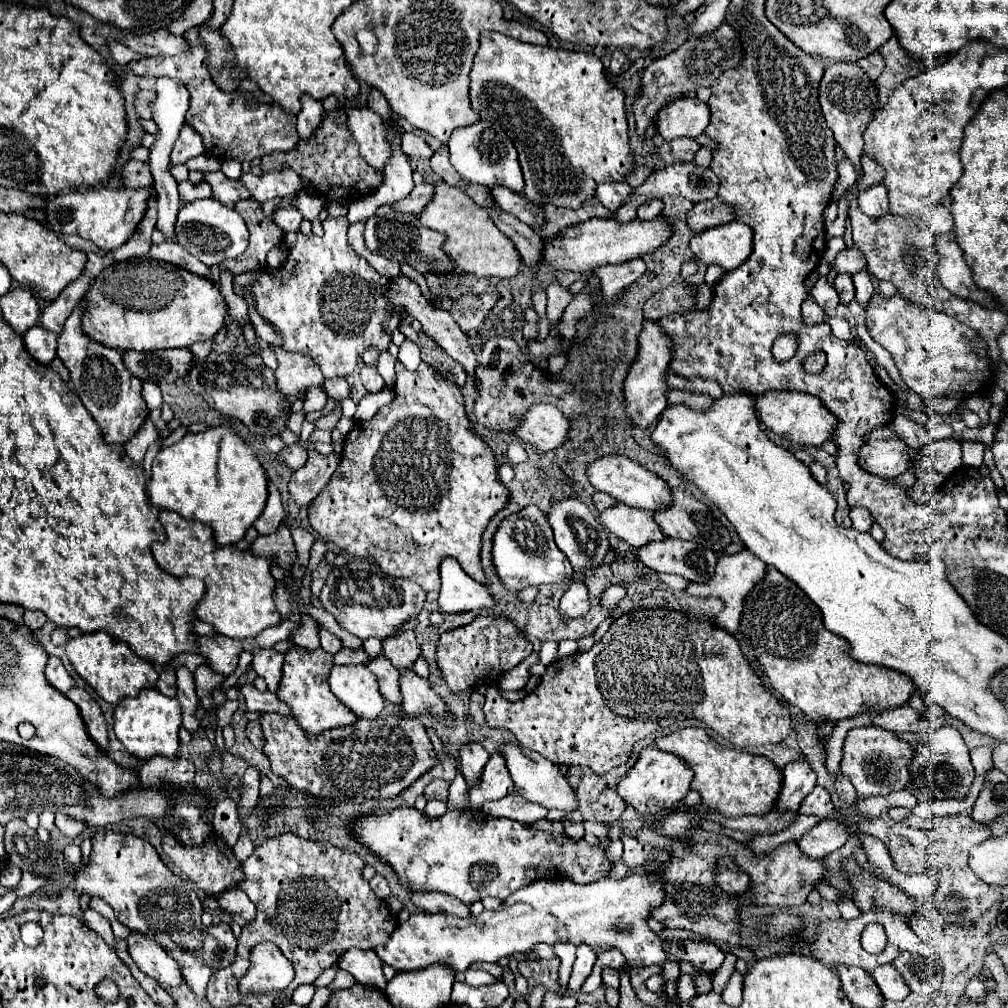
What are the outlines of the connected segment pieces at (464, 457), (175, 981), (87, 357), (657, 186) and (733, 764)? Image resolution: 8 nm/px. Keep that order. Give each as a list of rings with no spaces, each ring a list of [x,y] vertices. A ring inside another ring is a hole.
[[[400,362],[396,364],[396,382],[394,382],[394,392],[396,398],[388,404],[382,406],[370,420],[366,422],[358,422],[350,434],[346,436],[344,442],[344,452],[342,452],[342,460],[334,472],[334,476],[330,478],[330,484],[312,500],[312,504],[308,506],[308,520],[310,526],[320,534],[320,538],[324,542],[336,544],[340,550],[348,552],[350,556],[356,558],[372,558],[378,568],[386,574],[386,576],[396,576],[402,580],[412,580],[416,584],[420,584],[426,592],[430,590],[438,590],[440,588],[440,576],[438,576],[438,566],[440,560],[444,556],[452,556],[458,560],[458,564],[462,566],[462,570],[478,580],[478,582],[486,582],[486,576],[482,572],[480,566],[480,536],[486,528],[486,524],[490,522],[490,518],[504,508],[506,500],[508,500],[508,490],[504,488],[504,484],[498,480],[496,476],[496,462],[494,462],[494,454],[492,450],[478,438],[478,434],[472,430],[466,412],[464,412],[464,400],[462,394],[458,390],[458,386],[452,380],[446,380],[446,376],[442,376],[442,372],[434,372],[434,368],[430,368],[430,364],[422,364],[418,368],[418,372],[408,372]]]
[[[134,932],[128,936],[128,952],[132,960],[138,964],[142,974],[150,976],[158,984],[166,988],[178,988],[184,978],[180,974],[180,968],[176,960],[154,940],[148,936]]]
[[[78,306],[64,324],[64,332],[58,338],[58,356],[68,366],[76,392],[100,426],[104,440],[110,444],[126,444],[148,418],[148,408],[140,394],[142,382],[124,368],[122,352],[116,348],[102,348],[102,344],[94,344],[94,340],[82,336],[82,328],[78,328],[80,318],[82,306]]]
[[[676,162],[672,166],[666,166],[666,168],[658,170],[658,172],[652,172],[642,186],[634,188],[634,192],[626,198],[626,204],[622,204],[622,208],[618,208],[616,220],[622,220],[622,222],[636,220],[638,206],[652,200],[652,198],[682,196],[682,198],[688,198],[690,202],[704,202],[704,200],[716,198],[716,192],[718,192],[718,178],[710,168],[700,168],[700,166],[692,164],[692,162]]]
[[[684,728],[662,736],[654,742],[658,750],[666,750],[682,758],[694,772],[692,790],[702,796],[702,804],[710,810],[716,810],[728,818],[744,816],[744,814],[766,814],[774,808],[774,800],[778,798],[778,790],[782,784],[782,772],[764,756],[752,756],[742,750],[726,750],[714,738],[706,734],[702,728]]]

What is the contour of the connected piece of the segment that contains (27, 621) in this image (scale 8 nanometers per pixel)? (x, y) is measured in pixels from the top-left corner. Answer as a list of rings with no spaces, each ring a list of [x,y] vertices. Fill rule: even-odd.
[[[30,610],[24,612],[24,626],[28,626],[30,630],[42,628],[44,622],[46,622],[46,616],[42,612],[30,612]]]

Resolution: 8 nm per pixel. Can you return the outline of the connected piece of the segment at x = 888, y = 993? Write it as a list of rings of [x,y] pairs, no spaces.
[[[892,964],[874,968],[874,972],[870,972],[870,976],[874,978],[876,986],[880,988],[884,1000],[902,1000],[910,992],[910,988],[904,984],[902,976],[896,972],[896,968]]]

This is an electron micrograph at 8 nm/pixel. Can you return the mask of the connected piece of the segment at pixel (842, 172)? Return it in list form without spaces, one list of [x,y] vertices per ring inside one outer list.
[[[846,158],[846,160],[842,160],[840,164],[838,164],[838,182],[836,182],[836,188],[834,188],[834,202],[838,200],[838,196],[844,192],[844,190],[848,190],[850,186],[854,186],[854,182],[858,180],[858,170],[856,170],[856,166]]]

